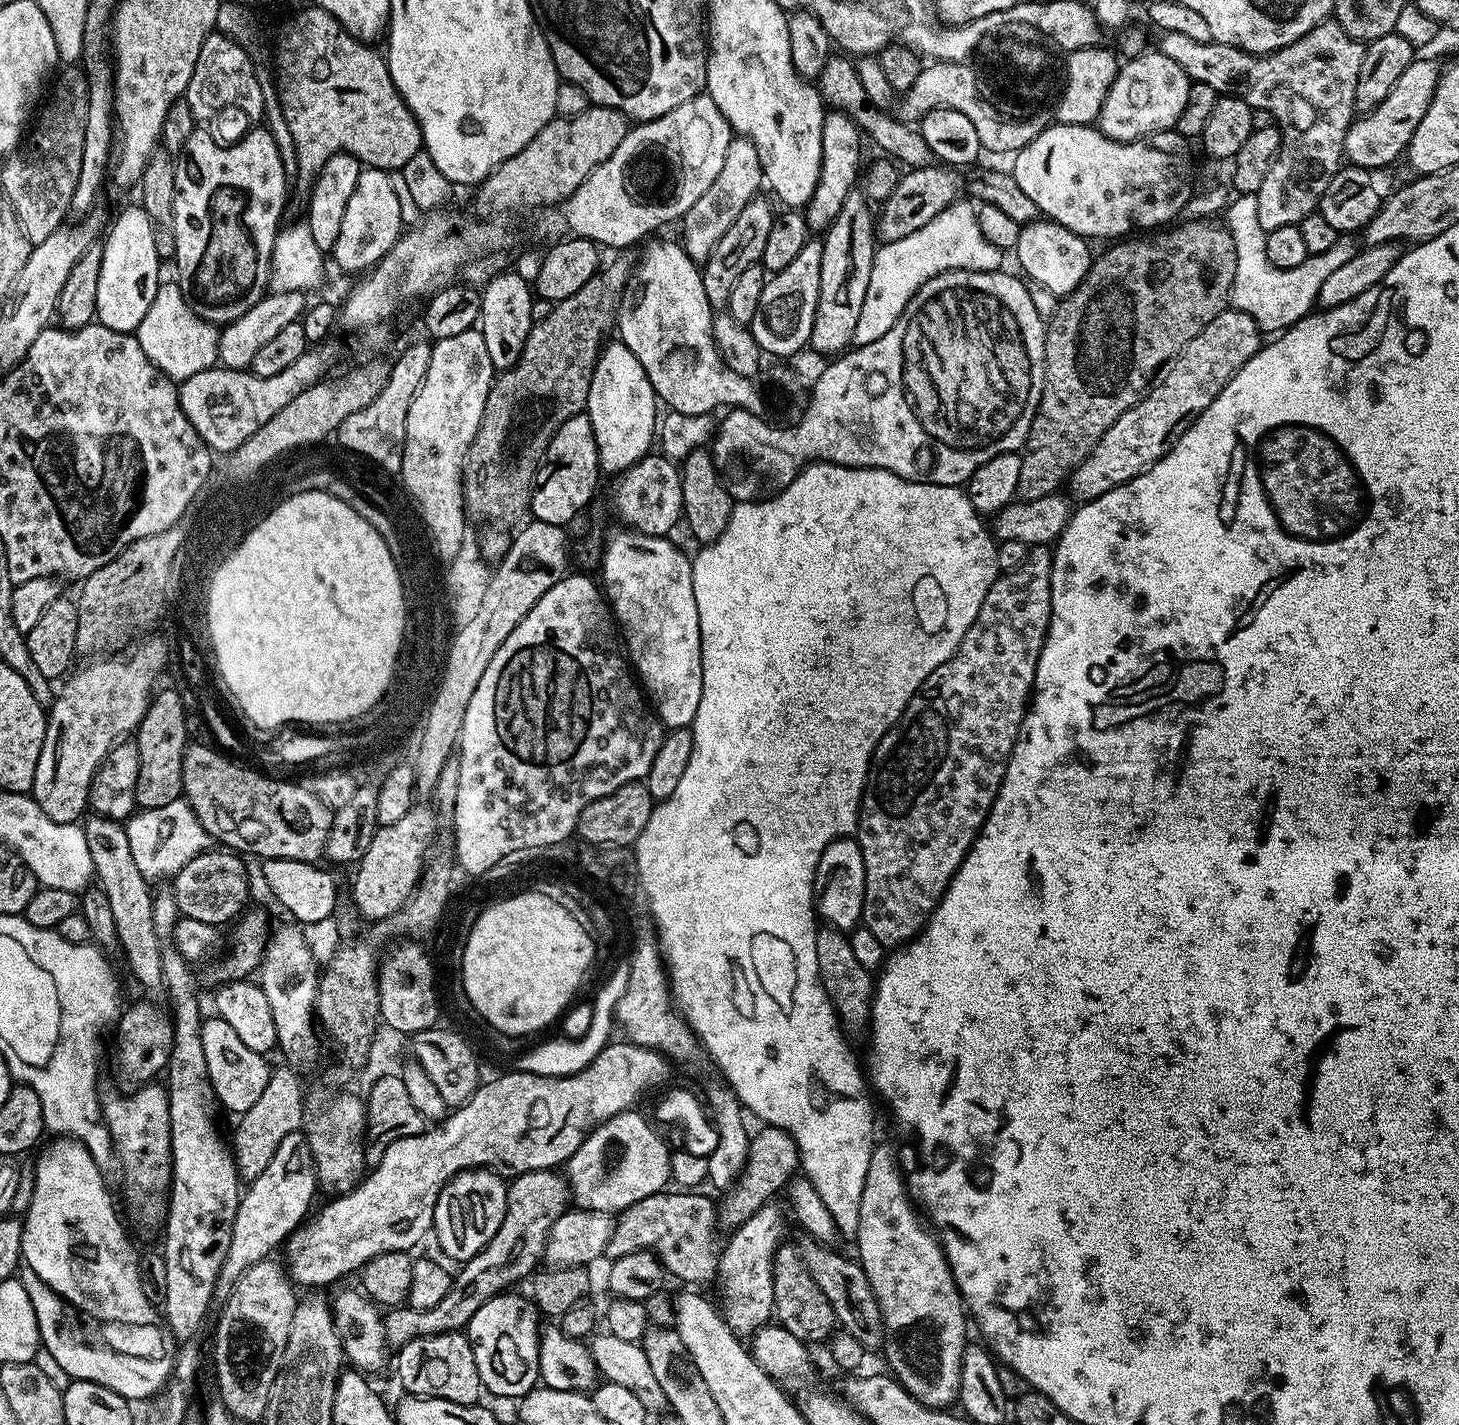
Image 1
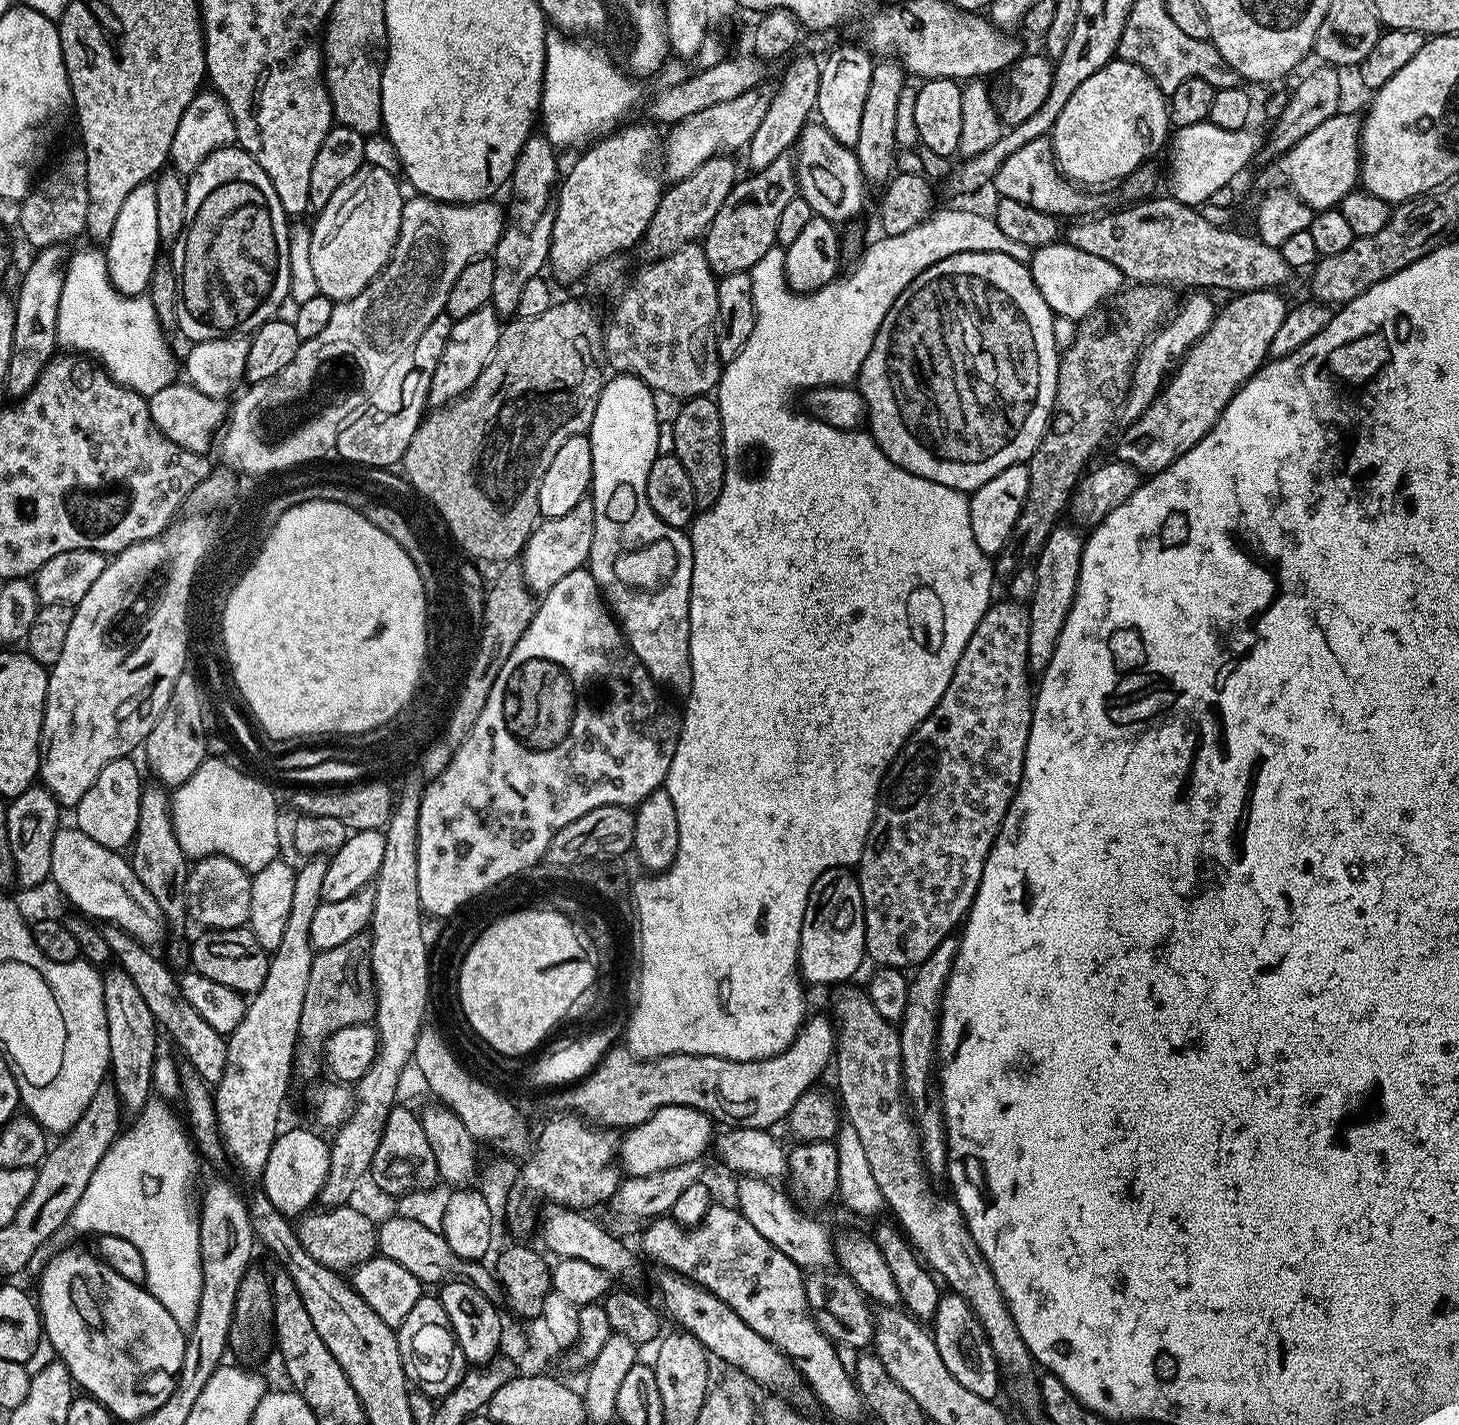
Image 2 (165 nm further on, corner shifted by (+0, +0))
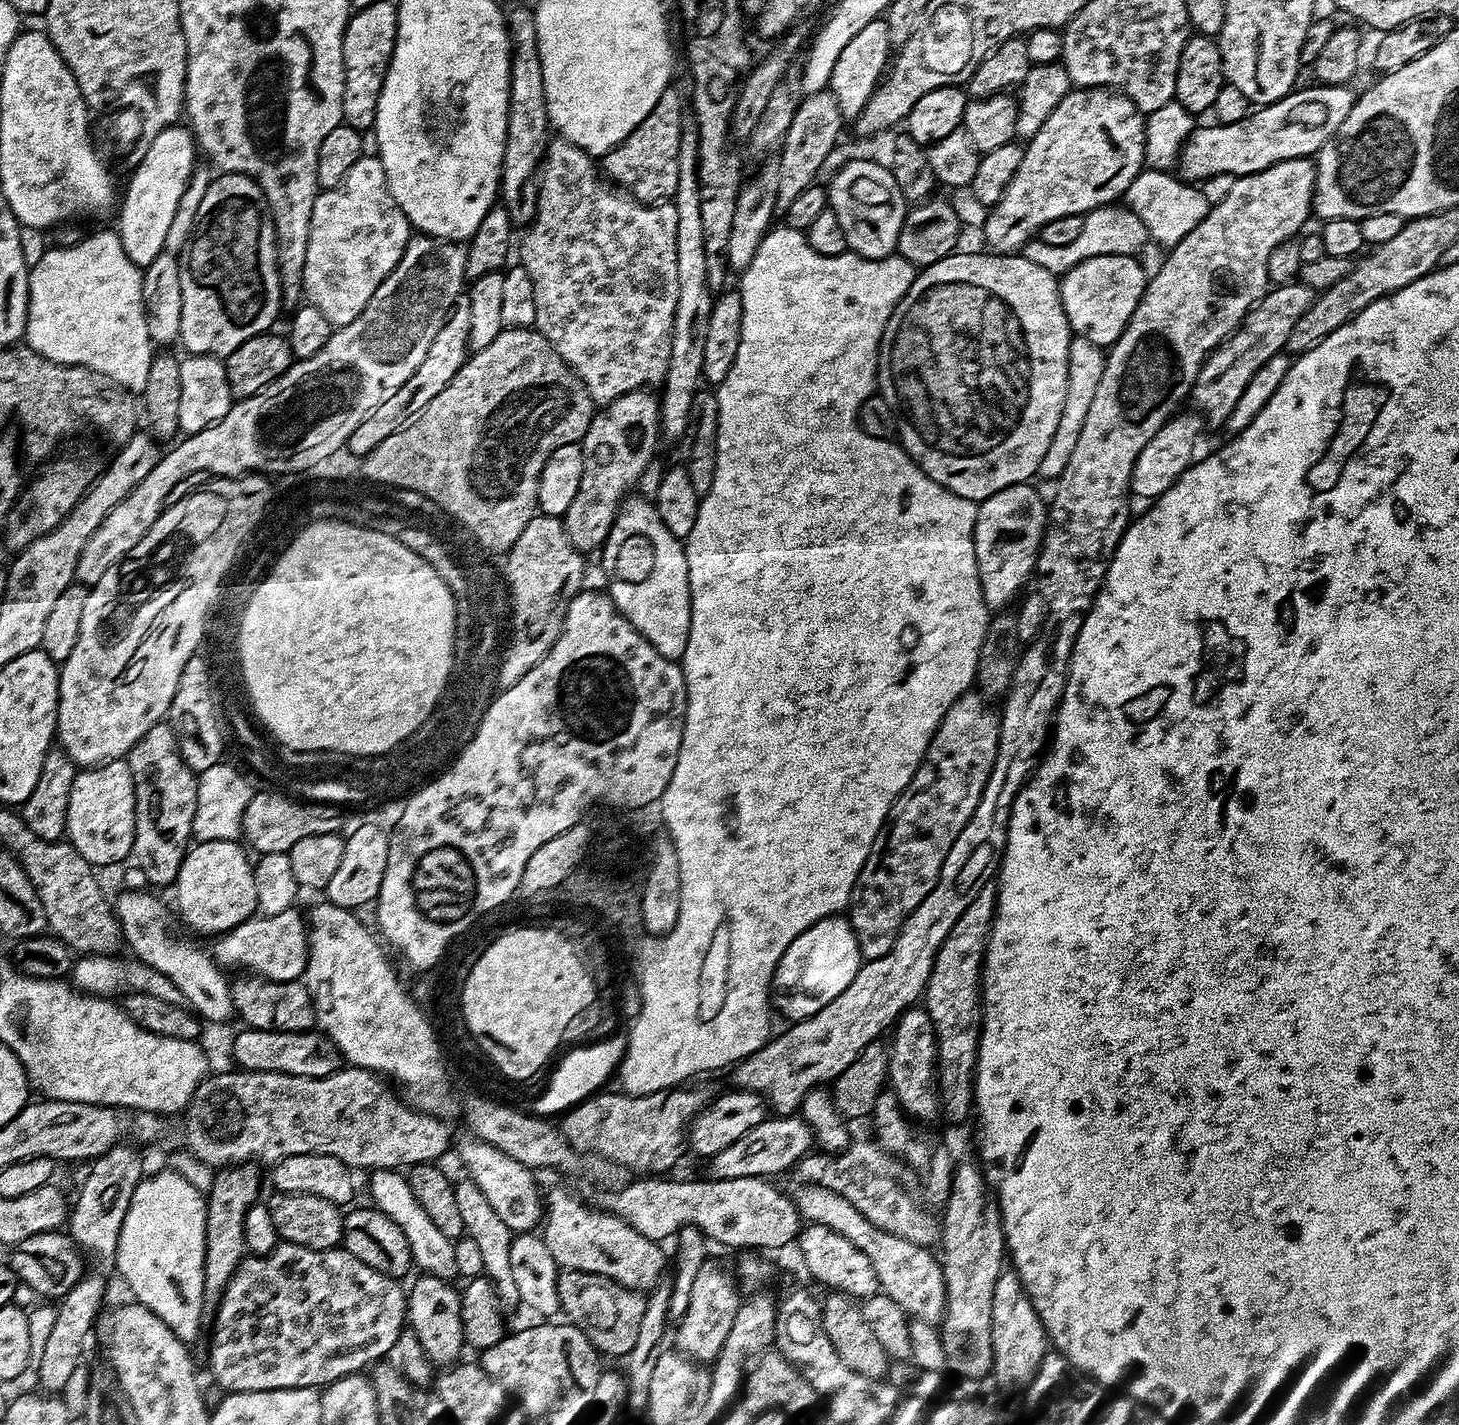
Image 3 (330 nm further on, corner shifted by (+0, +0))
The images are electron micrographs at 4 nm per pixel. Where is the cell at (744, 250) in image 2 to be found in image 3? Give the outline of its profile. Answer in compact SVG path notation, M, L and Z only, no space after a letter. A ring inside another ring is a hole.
M831 90L815 92L804 96L794 110L794 122L790 122L790 130L784 143L778 149L778 198L777 209L783 210L806 190L806 186L817 183L820 171L828 160L828 155L836 148L840 140L840 131L846 127L844 115L838 110L838 102Z

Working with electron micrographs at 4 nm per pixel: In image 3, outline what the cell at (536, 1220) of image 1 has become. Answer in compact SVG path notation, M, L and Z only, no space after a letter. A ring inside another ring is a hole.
M692 1086L663 1088L654 1094L641 1096L630 1096L620 1090L600 1090L565 1111L562 1116L564 1121L559 1121L558 1127L575 1152L613 1161L632 1174L668 1174L679 1162L680 1155L686 1152L686 1133L692 1120L710 1103L706 1089L688 1087Z

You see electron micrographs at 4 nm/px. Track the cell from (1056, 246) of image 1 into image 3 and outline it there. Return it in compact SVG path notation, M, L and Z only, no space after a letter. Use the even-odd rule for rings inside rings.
M1119 254L1086 258L1059 277L1062 306L1075 335L1101 346L1115 344L1122 330L1126 330L1150 279L1138 261L1136 256Z

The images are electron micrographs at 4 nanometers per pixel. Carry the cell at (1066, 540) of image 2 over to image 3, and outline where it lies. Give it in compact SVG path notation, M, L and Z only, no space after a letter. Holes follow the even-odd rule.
M1307 156L1283 160L1249 176L1235 177L1231 183L1228 193L1211 205L1202 222L1176 245L1167 249L1168 257L1161 262L1156 273L1151 273L1126 330L1122 330L1115 344L1107 349L1102 382L1098 382L1098 391L1090 401L1090 410L1086 410L1086 422L1082 422L1082 434L1078 434L1074 454L1070 454L1066 470L1062 470L1059 480L1055 481L1056 493L1052 500L1050 496L1050 503L1046 508L1048 522L1044 525L1044 542L1040 545L1034 573L1035 583L1040 583L1037 584L1038 591L1048 607L1046 631L1021 651L1020 661L1016 664L1012 681L1002 700L1004 709L1001 707L998 712L998 754L994 758L986 790L982 790L982 798L978 806L974 806L970 822L966 822L966 826L962 826L962 834L954 838L954 846L950 846L950 854L946 854L946 862L942 862L942 870L938 874L934 890L930 890L930 894L926 894L926 898L922 898L922 902L914 906L914 910L900 927L892 949L882 958L861 963L858 974L854 974L854 982L850 982L850 986L846 986L846 990L842 990L842 994L838 994L834 1002L822 1006L822 1010L818 1010L818 1014L810 1018L789 1023L788 1029L781 1036L773 1035L757 1052L750 1054L731 1069L730 1075L736 1083L733 1085L746 1092L757 1092L764 1097L767 1107L773 1113L781 1116L793 1115L811 1088L818 1088L835 1080L838 1074L842 1074L842 1070L849 1068L863 1054L867 1044L877 1043L881 1039L880 1035L893 1027L901 1013L913 1007L923 997L930 970L934 966L934 958L942 942L946 942L946 934L950 934L950 929L954 927L954 922L958 922L962 910L966 910L966 906L974 902L978 890L993 883L997 875L1000 858L1008 841L1008 819L1014 806L1014 798L1020 793L1028 777L1036 771L1036 765L1040 763L1050 743L1056 708L1060 705L1066 686L1068 663L1072 657L1076 635L1078 630L1082 630L1084 613L1104 585L1108 564L1130 523L1128 495L1132 486L1134 462L1138 454L1142 454L1146 442L1150 442L1150 438L1154 438L1154 434L1162 430L1164 423L1172 419L1179 409L1176 407L1191 397L1192 387L1196 384L1205 358L1227 336L1236 333L1246 314L1270 291L1270 254L1274 254L1278 245L1293 239L1301 231L1299 228L1307 222L1308 215L1313 215L1316 165Z

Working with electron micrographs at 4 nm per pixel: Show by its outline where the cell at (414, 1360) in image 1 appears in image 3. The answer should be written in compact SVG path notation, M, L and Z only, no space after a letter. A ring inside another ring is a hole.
M423 1274L417 1275L412 1288L407 1289L408 1311L406 1324L411 1332L418 1334L422 1350L436 1366L451 1366L461 1359L460 1351L466 1348L464 1327L460 1314L460 1292L452 1289L453 1285L442 1278Z

